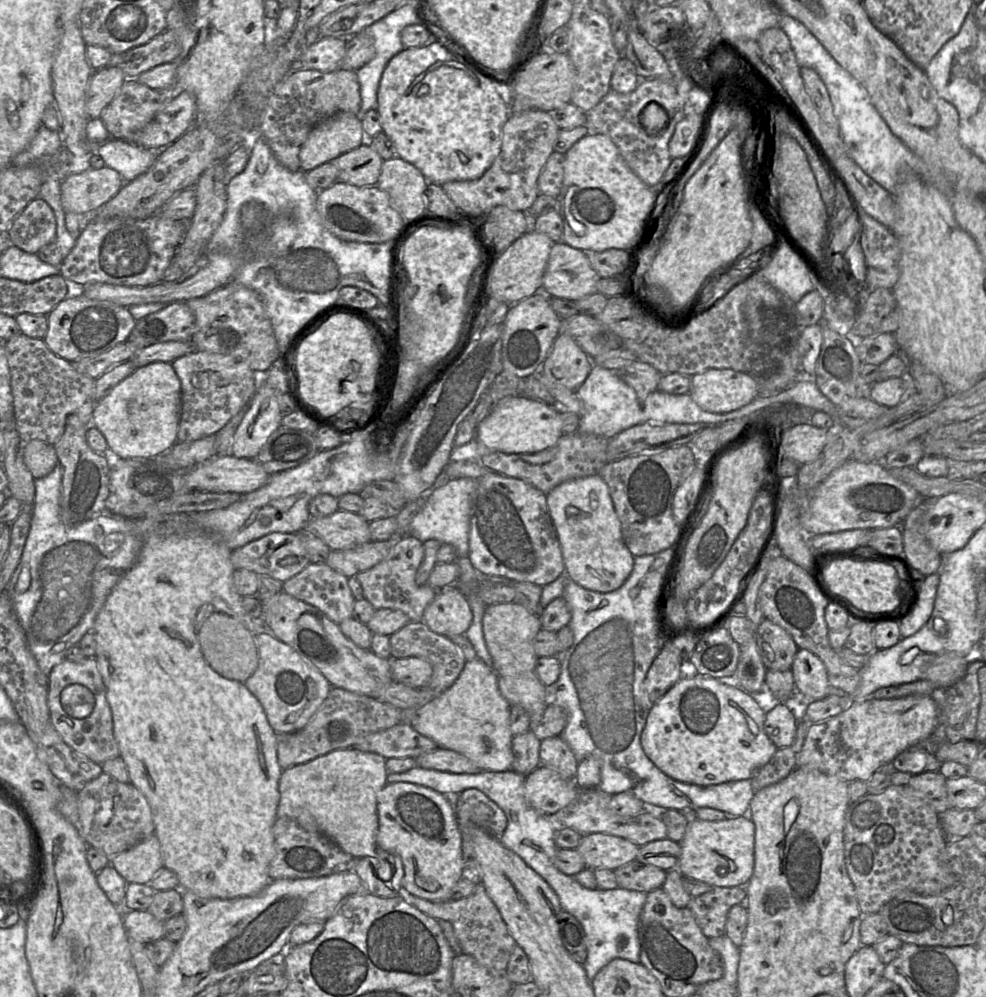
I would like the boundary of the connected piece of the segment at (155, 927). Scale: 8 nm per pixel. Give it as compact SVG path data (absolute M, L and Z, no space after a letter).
M123 910L123 924L129 938L143 944L164 937L164 921L157 919L148 910Z

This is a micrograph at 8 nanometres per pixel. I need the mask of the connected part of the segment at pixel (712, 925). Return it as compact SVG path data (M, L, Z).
M740 886L713 887L700 896L692 897L687 906L707 938L725 935L727 915L730 908L746 901L746 889Z

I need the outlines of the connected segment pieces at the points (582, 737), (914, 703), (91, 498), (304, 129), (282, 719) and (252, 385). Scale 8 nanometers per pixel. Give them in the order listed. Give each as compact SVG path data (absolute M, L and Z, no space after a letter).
M672 548L657 554L634 557L633 570L625 583L610 593L586 590L567 577L562 597L571 611L569 627L574 634L572 646L559 656L561 672L558 680L547 687L548 705L556 704L564 708L568 723L561 737L568 744L578 762L588 757L601 760L600 790L608 794L631 792L649 809L674 809L692 812L698 808L712 808L727 816L743 816L750 806L755 792L751 780L730 781L717 785L699 786L683 783L668 777L647 757L641 746L641 734L653 703L644 687L646 674L654 659L662 649L654 605Z
M929 695L855 701L839 715L810 725L795 768L816 769L846 782L867 781L898 754L929 738L938 723L938 706Z
M76 414L68 416L61 438L54 444L58 463L62 467L59 517L61 522L74 527L101 514L106 510L110 494L110 467L108 455L93 451L86 440L88 425Z
M314 69L290 71L267 99L258 131L280 164L288 170L299 171L301 170L299 152L312 128L339 112L360 115L360 108L360 84L356 71L348 69L337 69L332 72Z
M269 631L255 634L255 641L258 647L258 666L245 681L245 686L261 703L276 733L292 733L302 729L328 696L331 684L315 666Z
M194 351L175 359L171 364L181 383L177 442L191 442L215 435L248 406L258 388L260 375L244 361L229 355Z

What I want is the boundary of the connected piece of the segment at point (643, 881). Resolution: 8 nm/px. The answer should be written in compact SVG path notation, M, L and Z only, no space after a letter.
M637 860L614 870L618 888L649 893L663 886L667 872Z

